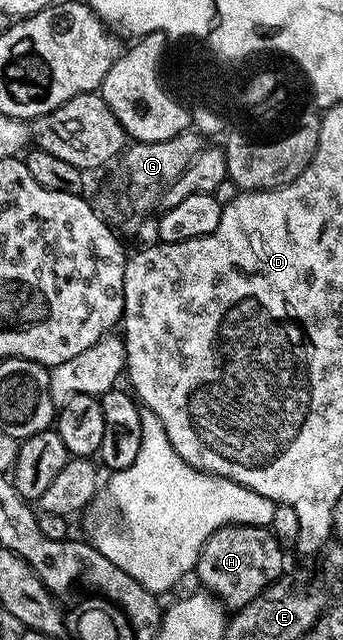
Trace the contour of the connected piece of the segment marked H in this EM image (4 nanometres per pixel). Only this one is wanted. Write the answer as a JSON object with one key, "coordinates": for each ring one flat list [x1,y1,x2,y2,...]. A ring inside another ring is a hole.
{"coordinates":[[237,524,236,526,223,526,205,544,199,553,199,563,194,568,194,577,199,577,199,582,204,591,214,594,228,611,234,612,252,602,267,586,271,586,284,577,283,554,285,547,275,539,275,535,265,526,250,526]]}

